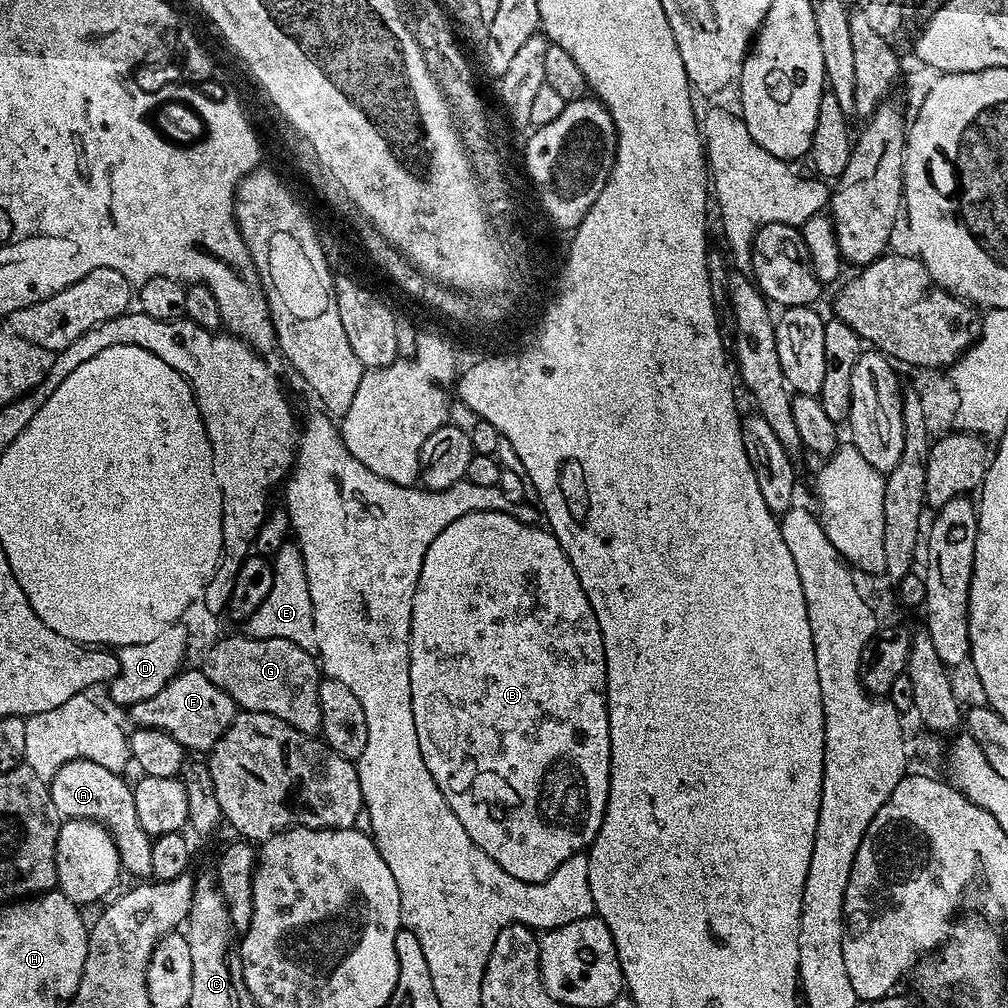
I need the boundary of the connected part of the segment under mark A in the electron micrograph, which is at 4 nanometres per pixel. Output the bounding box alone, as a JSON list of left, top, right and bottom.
[46,760,153,878]

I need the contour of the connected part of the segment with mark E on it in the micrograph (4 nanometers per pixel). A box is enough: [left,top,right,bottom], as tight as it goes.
[244,542,317,653]

